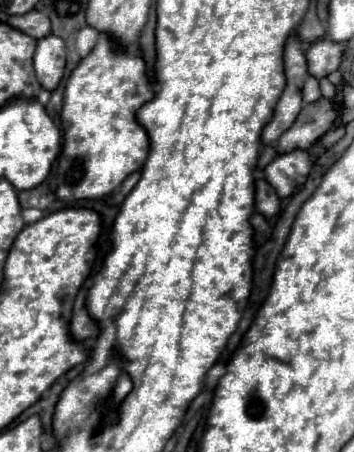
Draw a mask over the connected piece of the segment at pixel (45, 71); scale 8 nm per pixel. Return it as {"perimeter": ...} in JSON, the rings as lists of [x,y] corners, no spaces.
{"perimeter":[[[54,34],[40,38],[34,52],[34,70],[38,82],[46,90],[54,90],[64,76],[64,66],[66,66],[64,40]]]}

